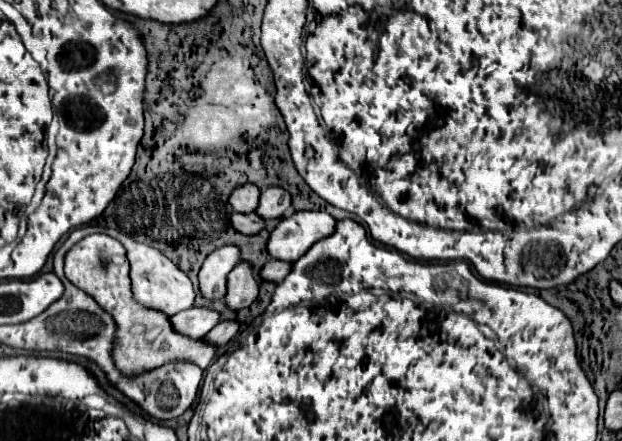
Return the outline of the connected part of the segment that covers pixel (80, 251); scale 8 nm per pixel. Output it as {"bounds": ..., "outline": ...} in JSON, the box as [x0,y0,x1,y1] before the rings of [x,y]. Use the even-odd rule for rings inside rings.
{"bounds":[65,234,217,372],"outline":[[[91,234],[79,240],[65,256],[65,276],[77,288],[91,294],[107,312],[113,314],[119,326],[119,332],[115,336],[115,362],[119,364],[119,370],[143,372],[175,358],[189,358],[205,370],[213,362],[217,354],[217,344],[211,344],[205,338],[189,338],[185,334],[175,332],[167,314],[135,302],[131,292],[129,260],[119,240],[107,234]],[[115,260],[119,264],[115,264]]]}

